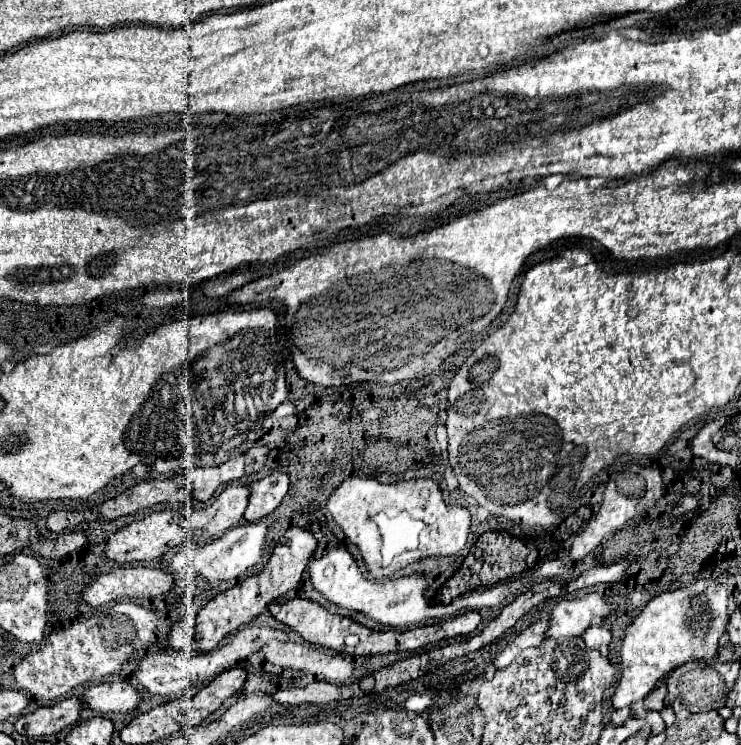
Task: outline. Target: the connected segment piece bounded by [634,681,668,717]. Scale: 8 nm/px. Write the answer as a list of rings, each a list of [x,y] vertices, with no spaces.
[[[666,681],[658,687],[658,689],[654,689],[640,705],[636,705],[636,711],[634,711],[634,715],[636,717],[644,717],[648,711],[662,711],[662,707],[664,707],[664,701],[666,701]]]

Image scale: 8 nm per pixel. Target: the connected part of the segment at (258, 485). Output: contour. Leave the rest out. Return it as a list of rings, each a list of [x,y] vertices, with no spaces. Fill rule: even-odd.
[[[270,473],[268,477],[254,481],[250,485],[252,495],[250,495],[250,503],[246,507],[244,519],[258,521],[264,515],[272,513],[280,505],[280,501],[284,499],[288,485],[290,485],[290,479],[286,473]]]

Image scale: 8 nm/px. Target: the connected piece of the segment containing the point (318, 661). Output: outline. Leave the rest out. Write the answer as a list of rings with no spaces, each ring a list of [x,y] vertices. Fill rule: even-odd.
[[[272,641],[262,649],[262,653],[274,665],[308,671],[316,677],[332,679],[332,683],[338,683],[338,685],[350,679],[354,671],[354,663],[340,657],[338,653],[326,655],[322,649],[316,649],[304,643]]]

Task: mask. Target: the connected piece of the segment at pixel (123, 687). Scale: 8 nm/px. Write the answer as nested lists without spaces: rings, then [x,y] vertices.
[[[112,681],[112,683],[92,685],[92,687],[86,689],[82,699],[90,709],[100,711],[100,713],[110,713],[110,711],[130,713],[142,701],[136,687],[126,683],[126,681]]]

